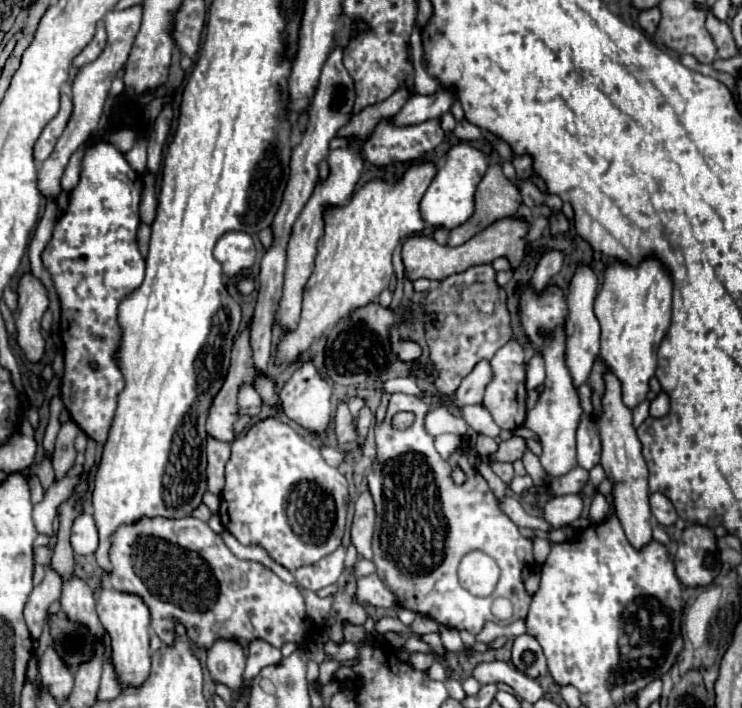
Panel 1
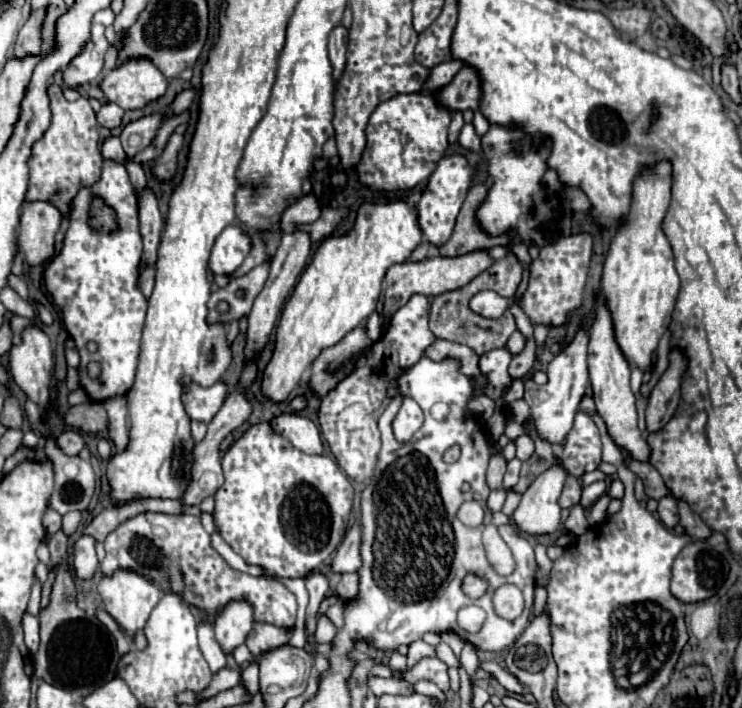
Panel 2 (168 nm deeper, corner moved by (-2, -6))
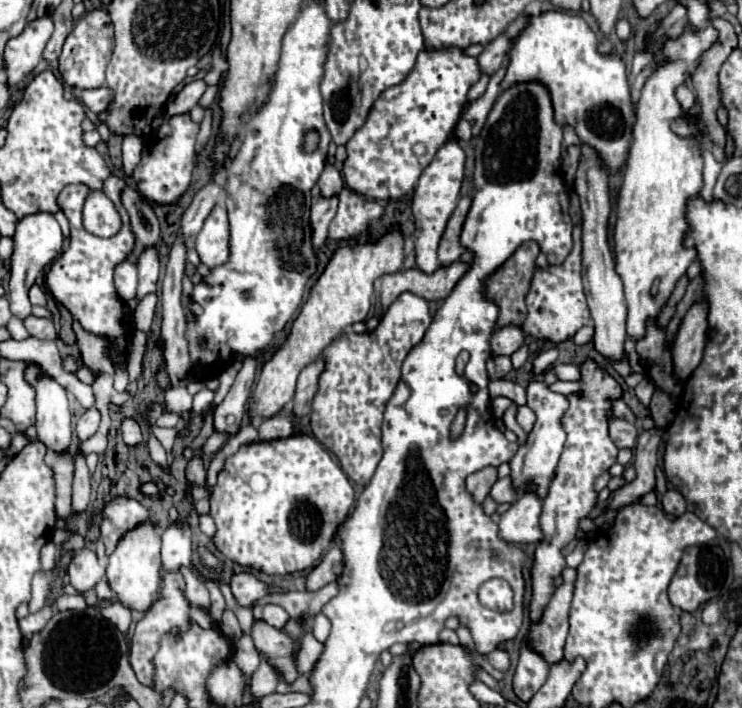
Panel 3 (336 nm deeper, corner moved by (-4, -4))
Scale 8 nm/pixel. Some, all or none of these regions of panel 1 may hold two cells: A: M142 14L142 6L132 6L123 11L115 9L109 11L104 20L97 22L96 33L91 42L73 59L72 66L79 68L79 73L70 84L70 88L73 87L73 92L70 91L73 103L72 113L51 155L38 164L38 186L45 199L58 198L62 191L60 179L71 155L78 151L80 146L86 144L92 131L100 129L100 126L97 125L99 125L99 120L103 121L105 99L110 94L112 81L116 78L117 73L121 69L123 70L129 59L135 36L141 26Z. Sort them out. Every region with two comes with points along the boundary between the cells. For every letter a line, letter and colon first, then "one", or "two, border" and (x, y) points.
A: two, border (104, 20), (107, 36), (102, 50), (93, 60), (86, 62), (79, 68)

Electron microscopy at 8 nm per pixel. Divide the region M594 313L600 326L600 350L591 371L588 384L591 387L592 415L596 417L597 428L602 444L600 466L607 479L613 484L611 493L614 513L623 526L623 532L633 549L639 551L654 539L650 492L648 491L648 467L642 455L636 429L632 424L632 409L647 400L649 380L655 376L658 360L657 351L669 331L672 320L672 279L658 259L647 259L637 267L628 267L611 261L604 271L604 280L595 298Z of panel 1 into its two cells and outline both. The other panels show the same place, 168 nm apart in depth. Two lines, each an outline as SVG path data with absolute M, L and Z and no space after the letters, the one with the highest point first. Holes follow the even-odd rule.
M647 259L637 267L611 261L595 298L594 313L600 326L600 350L589 372L588 384L592 390L592 415L598 418L602 414L606 373L615 375L620 382L622 401L629 410L647 400L649 380L658 366L658 347L672 320L671 276L658 259Z
M606 373L605 393L601 400L602 414L596 418L597 428L602 444L600 466L605 470L607 479L613 484L611 493L614 513L623 526L623 532L633 549L639 551L654 539L652 513L650 509L650 492L648 491L648 467L642 455L636 429L632 424L632 410L623 404L621 384L615 375Z

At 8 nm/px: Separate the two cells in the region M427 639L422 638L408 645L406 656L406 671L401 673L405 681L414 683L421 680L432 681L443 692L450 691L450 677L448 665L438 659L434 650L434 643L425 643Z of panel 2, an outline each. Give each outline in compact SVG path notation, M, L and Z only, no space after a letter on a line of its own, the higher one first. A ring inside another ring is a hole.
M422 638L408 645L409 650L406 656L408 668L413 667L425 657L436 657L434 643L430 642L430 645L427 645L426 641L427 639Z
M425 657L416 665L401 673L405 681L414 683L421 680L432 681L443 692L450 691L448 665L436 657Z

